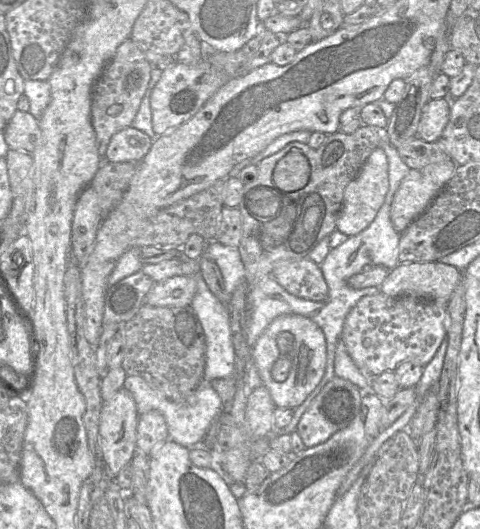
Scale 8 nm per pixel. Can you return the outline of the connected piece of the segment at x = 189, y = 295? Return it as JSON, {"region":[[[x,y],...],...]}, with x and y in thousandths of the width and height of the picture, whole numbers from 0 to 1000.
{"region":[[[375,520],[321,537],[304,560],[304,573],[325,580],[381,580],[398,577],[410,550],[410,527]]]}

